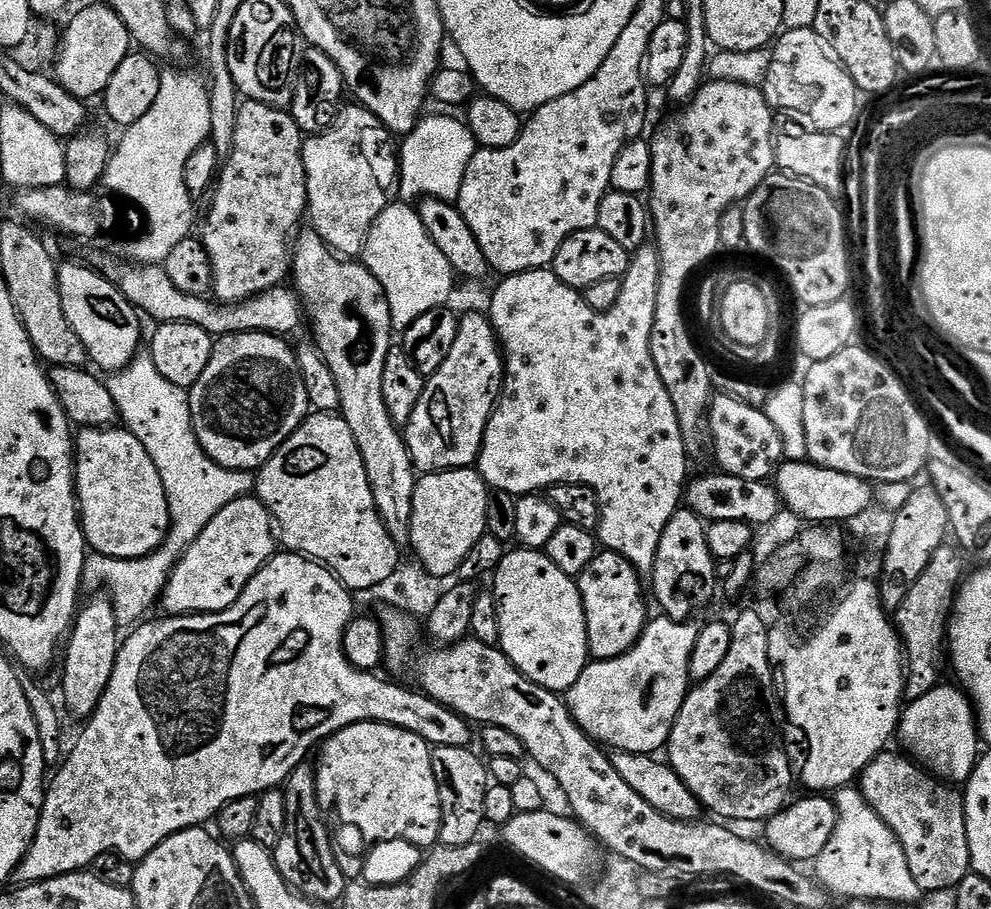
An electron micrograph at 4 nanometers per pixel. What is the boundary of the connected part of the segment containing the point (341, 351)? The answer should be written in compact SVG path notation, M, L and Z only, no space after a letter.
M314 230L301 231L294 240L292 254L291 279L296 279L294 291L300 297L307 319L312 320L312 332L316 335L315 347L320 349L324 361L334 374L334 382L338 382L340 391L340 412L354 434L354 442L358 442L362 462L366 466L366 478L370 482L370 490L374 494L376 508L380 511L382 522L398 546L409 543L412 507L414 506L414 490L418 479L417 469L408 452L408 441L405 433L390 418L386 410L386 398L382 396L384 371L388 352L394 346L394 329L390 302L374 274L365 268L363 263L352 258L341 258L333 252L328 244Z

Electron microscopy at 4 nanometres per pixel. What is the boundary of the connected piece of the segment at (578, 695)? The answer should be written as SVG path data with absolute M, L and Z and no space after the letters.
M667 618L655 620L645 627L639 642L625 656L589 663L576 685L566 693L568 711L576 719L576 725L597 745L612 747L616 752L632 752L636 756L659 753L656 751L667 745L674 722L680 717L684 699L690 691L688 671L700 628L692 622L680 623Z

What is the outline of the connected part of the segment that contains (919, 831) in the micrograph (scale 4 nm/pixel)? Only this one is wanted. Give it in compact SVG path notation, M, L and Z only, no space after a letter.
M885 750L876 756L864 768L858 780L858 787L864 800L896 833L900 844L904 848L910 872L918 882L921 893L944 892L960 887L970 874L972 859L968 845L968 831L966 830L966 814L964 813L963 795L955 787L941 782L935 775L929 774L919 763L913 762L907 755L899 751Z

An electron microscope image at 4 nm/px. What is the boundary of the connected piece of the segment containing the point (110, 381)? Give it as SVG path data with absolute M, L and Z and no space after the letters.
M137 355L123 372L109 375L106 383L123 427L132 432L134 438L146 446L146 454L150 454L162 478L172 515L172 527L168 529L167 539L150 555L137 560L115 560L109 556L92 554L84 561L83 591L96 594L100 587L104 587L109 592L107 595L116 612L117 625L136 626L147 617L144 615L155 604L157 607L161 603L168 578L184 557L184 552L223 508L255 489L256 476L252 472L234 472L230 468L223 468L205 454L192 424L189 393L174 386L174 382L162 378L151 355Z

